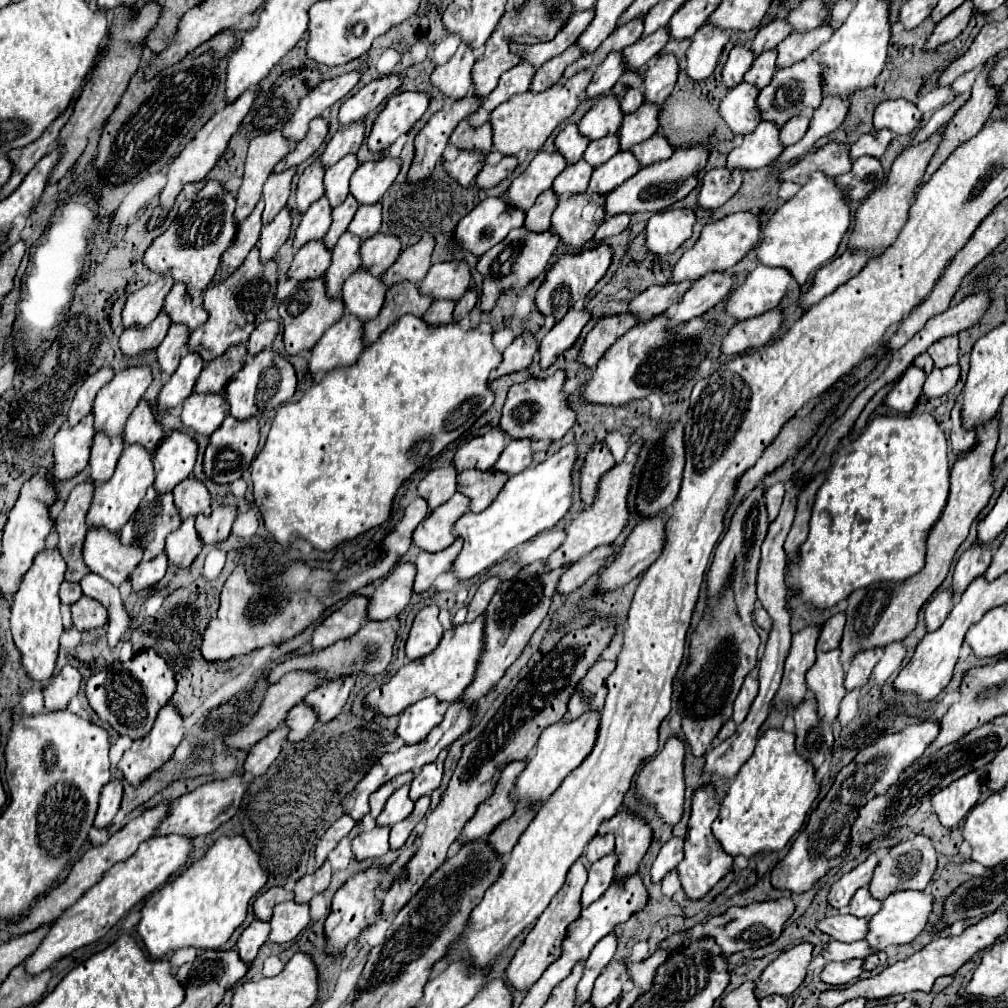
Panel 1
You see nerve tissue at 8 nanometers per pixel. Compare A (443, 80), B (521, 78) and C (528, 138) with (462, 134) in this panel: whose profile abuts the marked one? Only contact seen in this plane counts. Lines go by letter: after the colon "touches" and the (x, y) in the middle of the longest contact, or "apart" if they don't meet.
A: apart
B: touches (474, 126)
C: touches (491, 134)

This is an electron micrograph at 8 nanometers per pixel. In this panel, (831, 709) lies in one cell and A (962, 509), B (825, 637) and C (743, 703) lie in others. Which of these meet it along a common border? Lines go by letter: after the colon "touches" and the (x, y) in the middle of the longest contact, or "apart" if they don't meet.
A: touches (839, 658)
B: touches (826, 651)
C: apart

